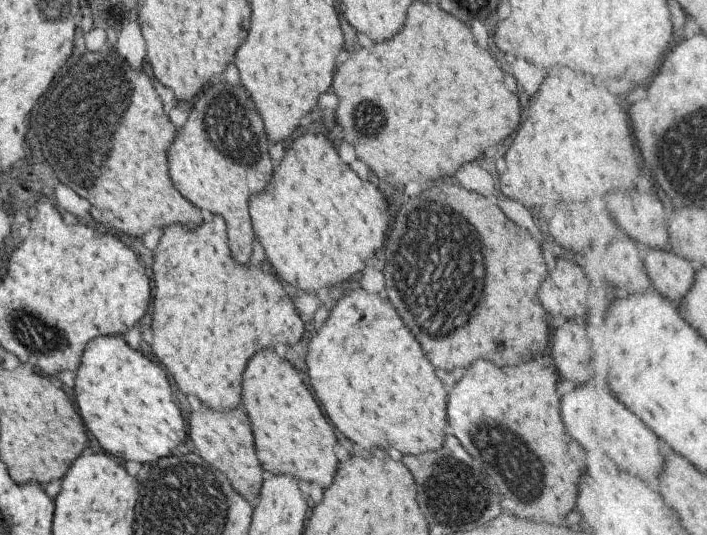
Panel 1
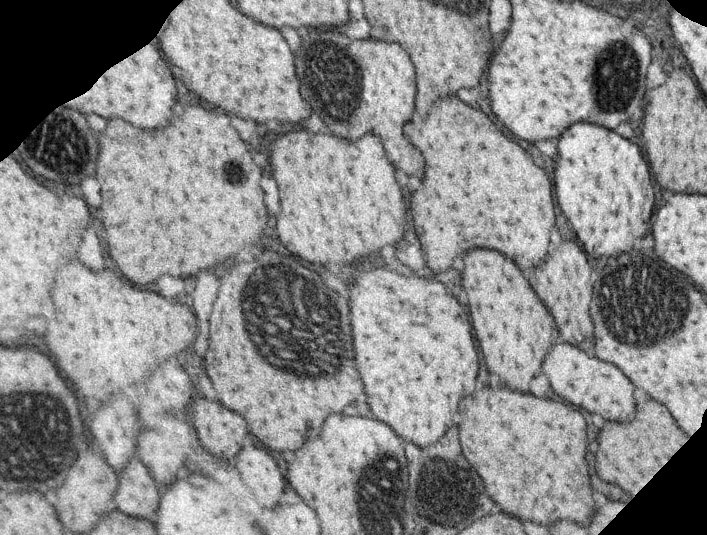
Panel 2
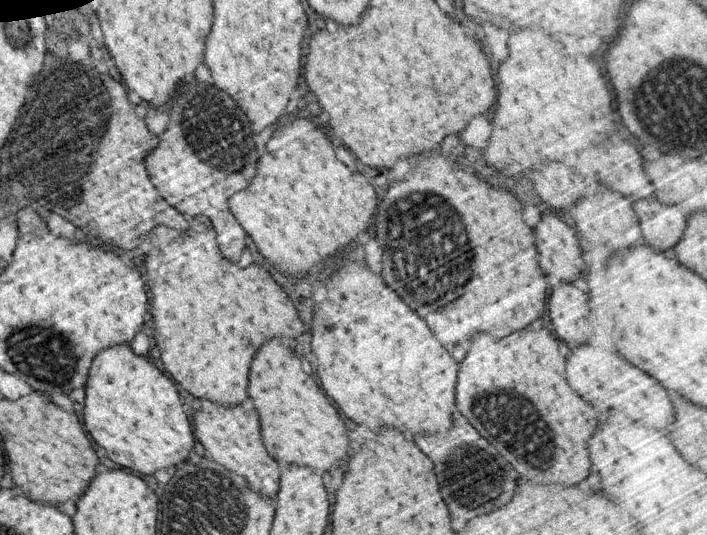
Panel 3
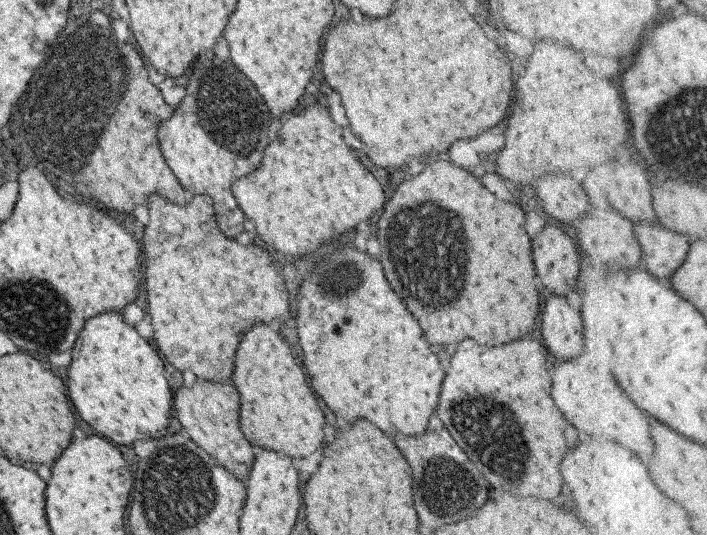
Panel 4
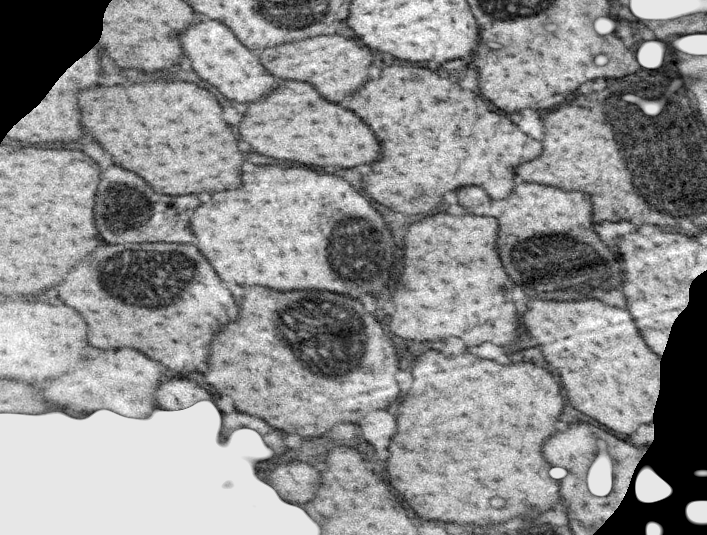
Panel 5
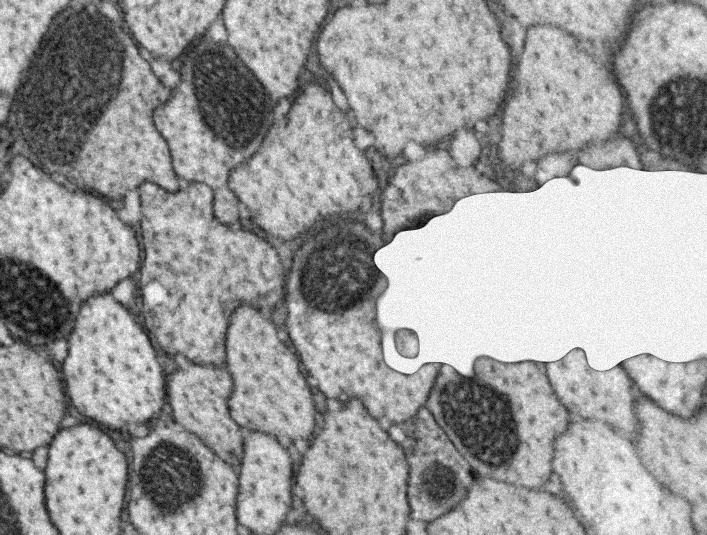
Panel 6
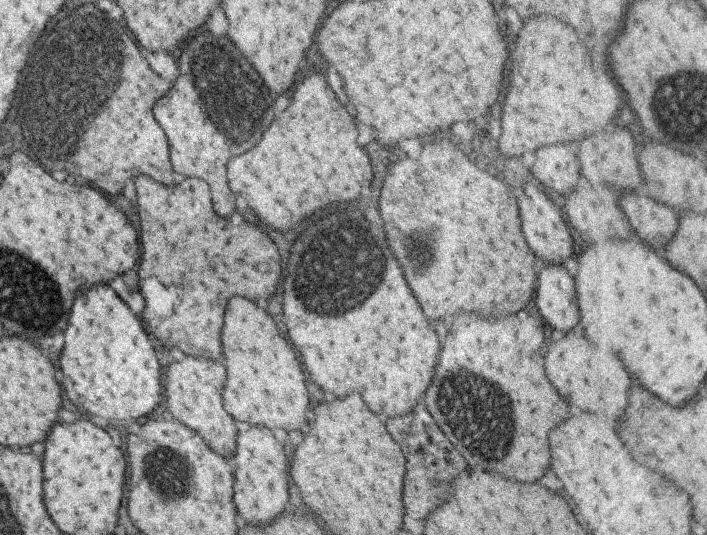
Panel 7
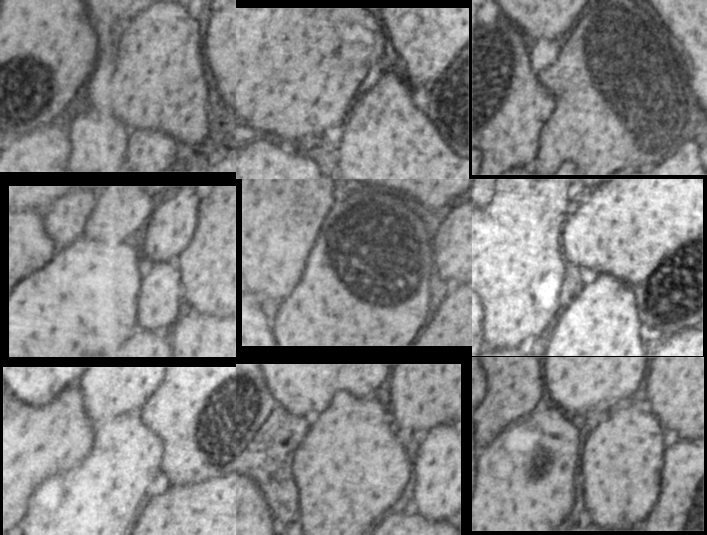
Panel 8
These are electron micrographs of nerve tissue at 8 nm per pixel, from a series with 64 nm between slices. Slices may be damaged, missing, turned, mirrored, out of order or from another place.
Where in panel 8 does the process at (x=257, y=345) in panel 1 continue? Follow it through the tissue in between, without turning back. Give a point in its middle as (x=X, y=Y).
(x=510, y=253)

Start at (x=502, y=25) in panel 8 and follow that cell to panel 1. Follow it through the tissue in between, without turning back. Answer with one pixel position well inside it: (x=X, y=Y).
(x=221, y=157)

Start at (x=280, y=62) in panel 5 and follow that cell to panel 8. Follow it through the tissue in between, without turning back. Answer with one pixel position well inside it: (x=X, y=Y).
(x=516, y=388)

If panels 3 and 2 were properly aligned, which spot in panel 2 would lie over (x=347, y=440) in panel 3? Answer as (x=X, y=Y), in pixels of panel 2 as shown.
(x=494, y=366)

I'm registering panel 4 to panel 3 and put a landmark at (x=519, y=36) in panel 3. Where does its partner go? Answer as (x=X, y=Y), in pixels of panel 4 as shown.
(x=543, y=55)

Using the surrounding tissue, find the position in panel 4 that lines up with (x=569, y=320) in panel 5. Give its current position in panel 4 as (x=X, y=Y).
(x=265, y=64)

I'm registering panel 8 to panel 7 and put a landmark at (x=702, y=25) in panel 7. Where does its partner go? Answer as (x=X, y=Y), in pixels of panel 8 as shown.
(x=3, y=19)

